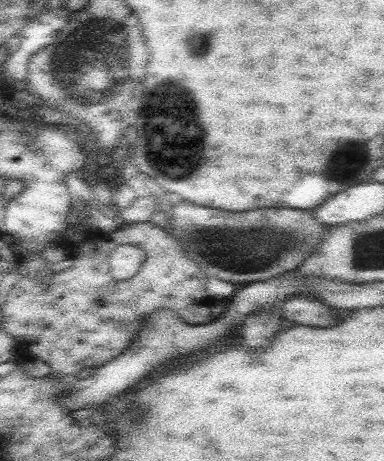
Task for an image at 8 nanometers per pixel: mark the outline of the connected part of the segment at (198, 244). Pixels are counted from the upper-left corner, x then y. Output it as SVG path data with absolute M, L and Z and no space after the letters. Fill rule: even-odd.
M177 199L170 212L169 234L184 246L186 255L197 262L206 276L215 275L238 286L261 282L296 269L313 254L328 234L328 225L321 224L308 209L253 208L243 212L229 212L217 208L197 206Z

